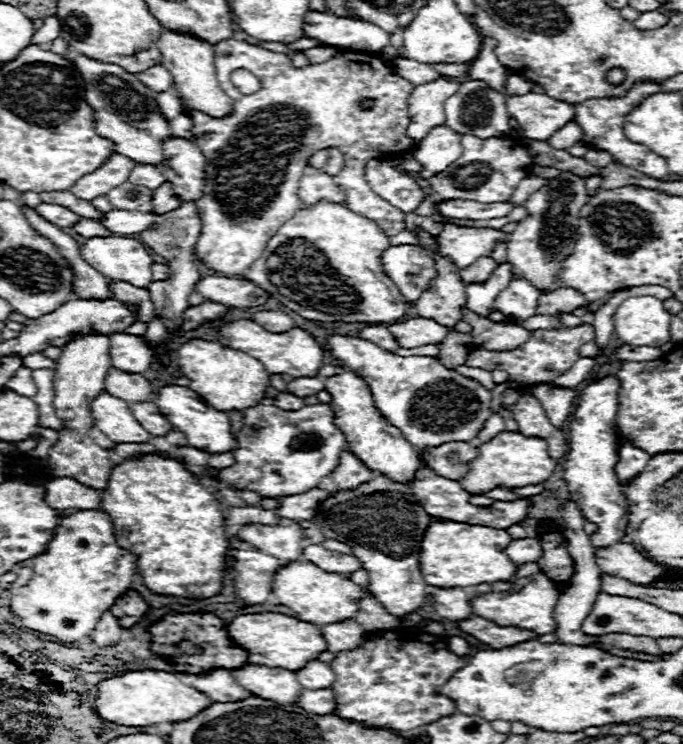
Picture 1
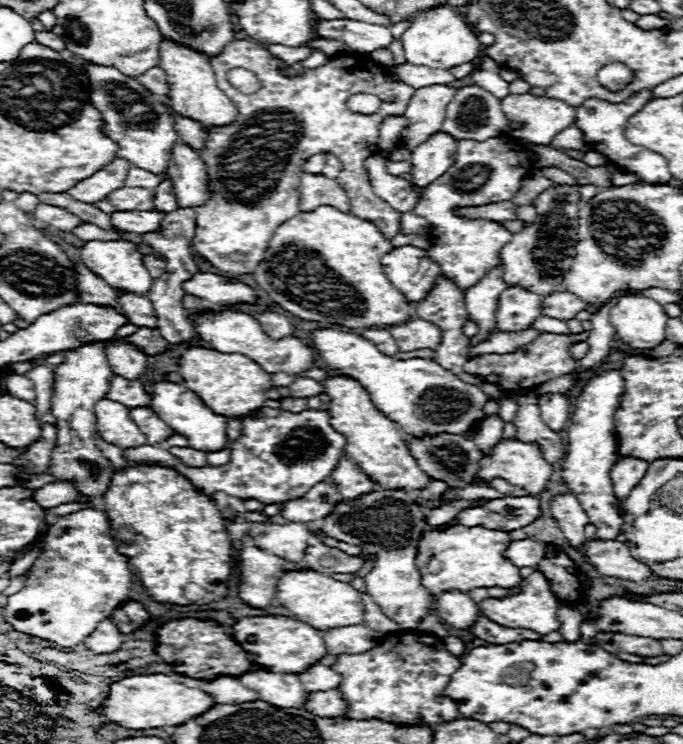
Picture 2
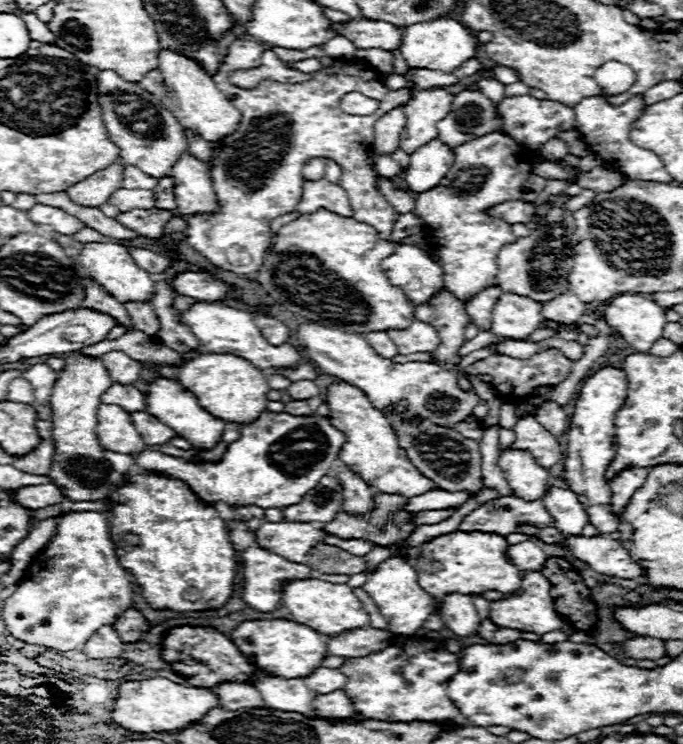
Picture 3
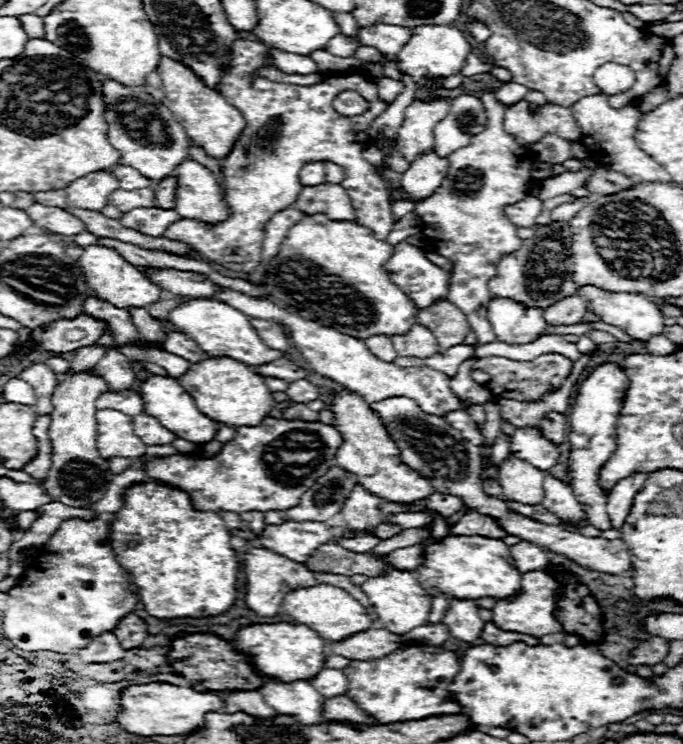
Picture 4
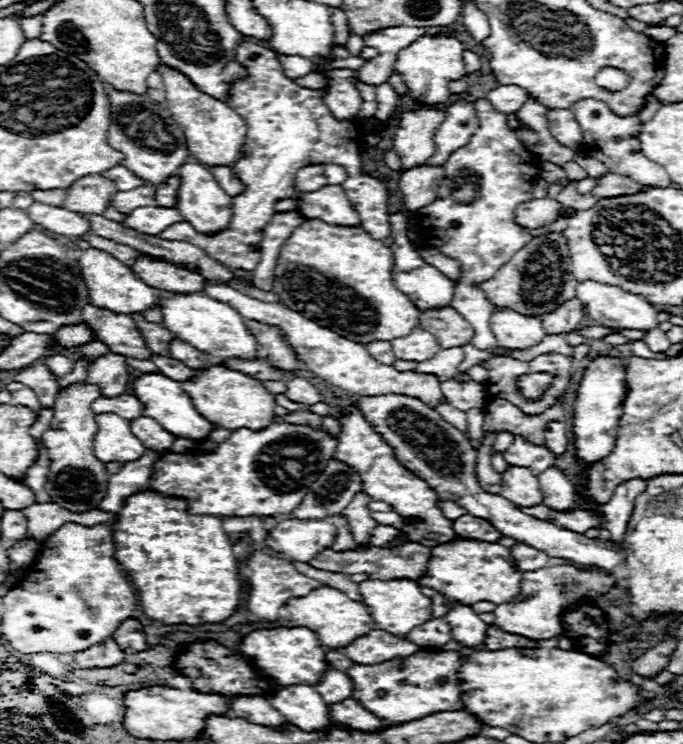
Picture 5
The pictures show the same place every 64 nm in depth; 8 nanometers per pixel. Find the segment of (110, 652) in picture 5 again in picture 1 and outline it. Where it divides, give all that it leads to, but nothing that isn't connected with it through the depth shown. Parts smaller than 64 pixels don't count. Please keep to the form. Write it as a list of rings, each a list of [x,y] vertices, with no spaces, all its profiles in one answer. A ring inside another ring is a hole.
[[[106,610],[106,612],[102,614],[102,618],[98,620],[94,632],[90,634],[90,638],[92,638],[98,646],[112,646],[112,644],[116,644],[118,640],[122,640],[122,636],[124,636],[124,628],[120,626],[118,618],[116,618],[110,610]]]

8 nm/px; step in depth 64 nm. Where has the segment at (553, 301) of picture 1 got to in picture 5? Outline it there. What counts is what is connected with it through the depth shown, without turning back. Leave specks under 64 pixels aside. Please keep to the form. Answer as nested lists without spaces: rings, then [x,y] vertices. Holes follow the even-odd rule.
[[[568,300],[556,310],[542,316],[542,324],[546,324],[546,334],[568,334],[576,330],[586,314],[586,308],[580,300]]]

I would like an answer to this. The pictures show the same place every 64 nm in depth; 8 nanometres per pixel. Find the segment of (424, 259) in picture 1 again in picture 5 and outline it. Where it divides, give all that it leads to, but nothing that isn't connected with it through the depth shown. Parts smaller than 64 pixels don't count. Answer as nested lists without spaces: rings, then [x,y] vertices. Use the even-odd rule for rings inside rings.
[[[400,210],[396,214],[390,216],[390,224],[392,224],[392,236],[396,238],[392,248],[394,254],[394,268],[392,268],[392,280],[394,286],[404,292],[406,296],[410,296],[410,300],[416,304],[418,310],[426,310],[426,308],[440,308],[442,304],[450,304],[452,294],[454,294],[454,282],[442,274],[440,270],[436,270],[434,266],[430,266],[416,250],[416,246],[412,242],[408,242],[408,234],[406,234],[406,210]]]

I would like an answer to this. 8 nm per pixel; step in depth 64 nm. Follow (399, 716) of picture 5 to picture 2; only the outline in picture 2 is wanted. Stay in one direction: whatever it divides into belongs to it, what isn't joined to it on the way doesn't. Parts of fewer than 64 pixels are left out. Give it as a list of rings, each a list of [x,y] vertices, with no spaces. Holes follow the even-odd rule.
[[[416,632],[414,642],[408,636],[412,634],[386,634],[380,644],[364,654],[340,654],[336,658],[332,670],[342,676],[338,690],[348,704],[348,712],[344,716],[356,720],[376,718],[396,726],[434,726],[442,720],[456,720],[462,716],[456,702],[444,696],[450,676],[462,666],[460,658],[450,654],[444,646],[444,640],[438,636]],[[404,638],[408,638],[410,644],[404,644]]]

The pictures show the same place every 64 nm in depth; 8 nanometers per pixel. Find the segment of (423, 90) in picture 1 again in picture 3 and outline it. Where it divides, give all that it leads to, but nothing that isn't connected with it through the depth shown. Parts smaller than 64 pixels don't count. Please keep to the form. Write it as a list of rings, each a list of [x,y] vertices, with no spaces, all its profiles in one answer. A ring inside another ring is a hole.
[[[442,88],[418,90],[406,104],[406,126],[400,132],[400,150],[412,154],[422,144],[428,144],[438,136],[436,124],[448,116],[454,96]]]

